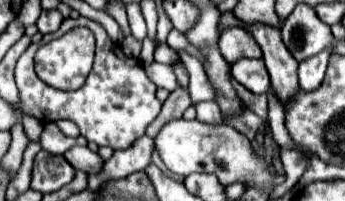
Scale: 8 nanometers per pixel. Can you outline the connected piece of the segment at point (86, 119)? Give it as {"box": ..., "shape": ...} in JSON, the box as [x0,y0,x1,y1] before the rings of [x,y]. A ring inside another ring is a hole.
{"box":[16,17,162,149],"shape":[[[68,17],[68,19],[64,19],[62,27],[56,33],[44,35],[40,43],[32,43],[20,55],[20,59],[16,63],[16,85],[20,91],[20,109],[24,115],[34,117],[42,123],[50,123],[50,121],[58,121],[58,119],[72,119],[80,127],[82,137],[86,137],[90,143],[96,143],[96,145],[110,145],[112,149],[126,149],[138,137],[142,137],[146,125],[156,119],[156,115],[160,113],[160,107],[162,107],[162,103],[156,97],[156,85],[148,79],[142,63],[134,57],[124,55],[120,45],[114,43],[106,35],[104,27],[86,17],[78,17],[78,19]],[[78,25],[86,25],[96,37],[94,67],[88,75],[88,83],[84,83],[80,89],[76,89],[76,91],[54,89],[54,87],[42,83],[38,79],[38,75],[34,73],[34,65],[32,65],[34,55],[40,45],[44,45],[52,39],[58,39],[60,35],[64,35],[64,31],[70,31]]]}

